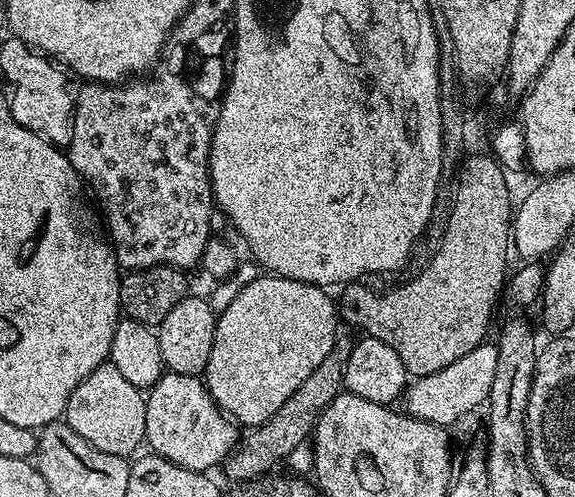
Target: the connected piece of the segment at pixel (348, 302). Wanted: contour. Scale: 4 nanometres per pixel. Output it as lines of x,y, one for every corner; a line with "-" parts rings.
467,155
458,171
459,189
447,229
440,243
438,253
426,264
426,269
419,276
411,278
407,284
377,296
365,288
365,283
351,282
341,289
342,297
336,300
336,307
343,325
351,324
359,328
359,333
380,338
387,346
392,346
400,354
407,373
417,378
436,374
444,366
452,366
456,358
464,358
468,350
476,350
487,339
486,331
490,328
490,319
494,316
494,307
498,296
503,295
508,279
506,272
506,251
512,248
512,204
510,208
510,184
506,181
503,165
493,155

